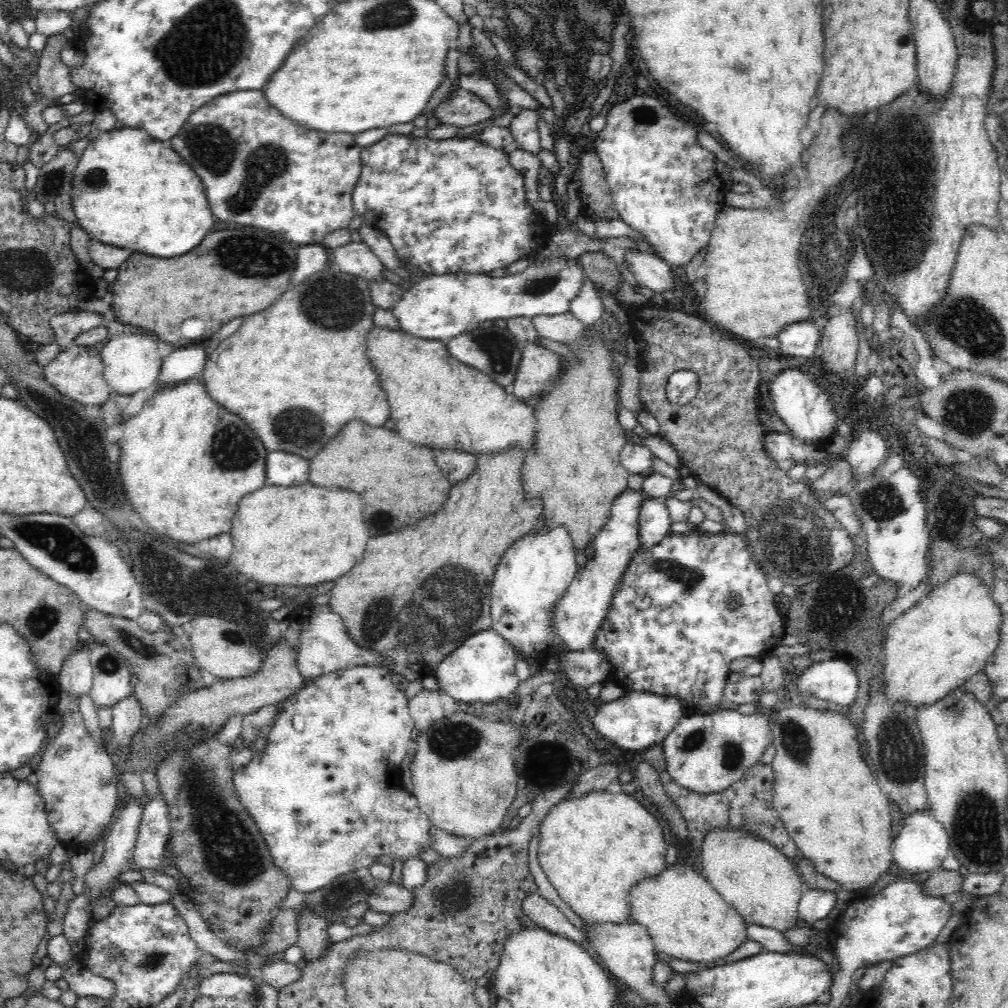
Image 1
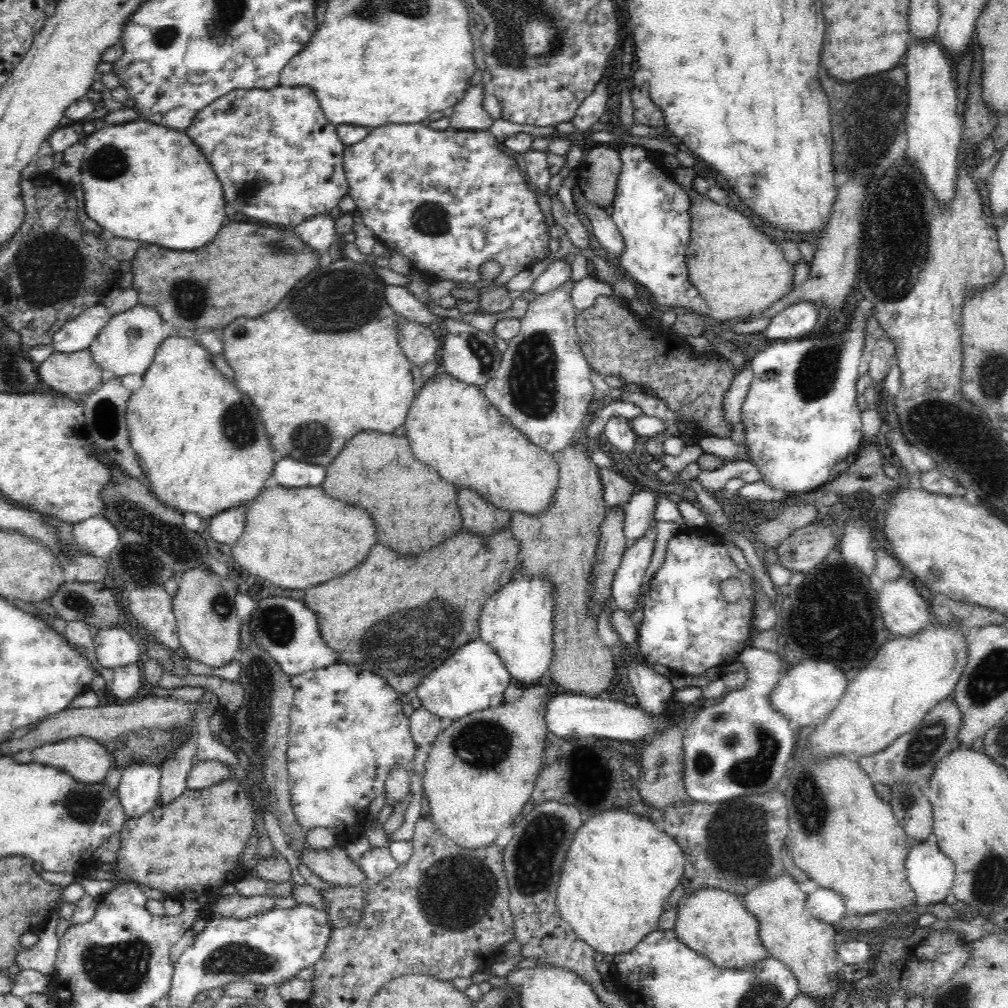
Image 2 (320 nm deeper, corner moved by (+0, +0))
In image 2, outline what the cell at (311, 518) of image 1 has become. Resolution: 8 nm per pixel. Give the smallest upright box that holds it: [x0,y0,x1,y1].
[232,488,376,590]

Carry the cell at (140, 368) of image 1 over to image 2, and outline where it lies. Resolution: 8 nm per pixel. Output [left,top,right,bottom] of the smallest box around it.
[89,302,170,377]

